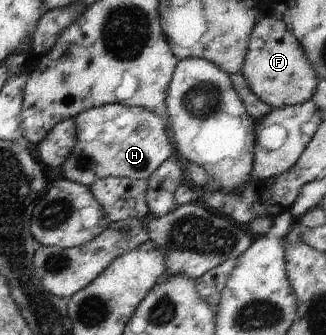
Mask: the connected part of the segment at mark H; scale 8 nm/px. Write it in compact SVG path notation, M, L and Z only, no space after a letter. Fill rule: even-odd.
M112 103L90 108L74 117L76 146L62 164L62 176L90 187L93 182L108 177L126 177L147 181L150 175L175 152L168 140L164 122L150 110L140 106Z

